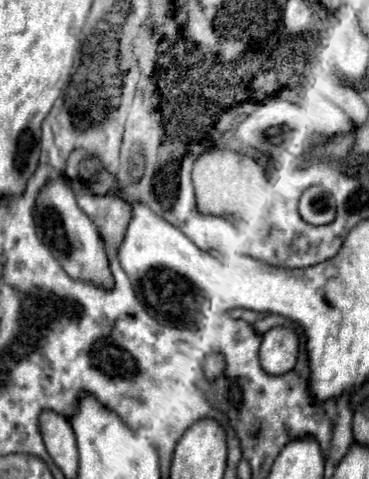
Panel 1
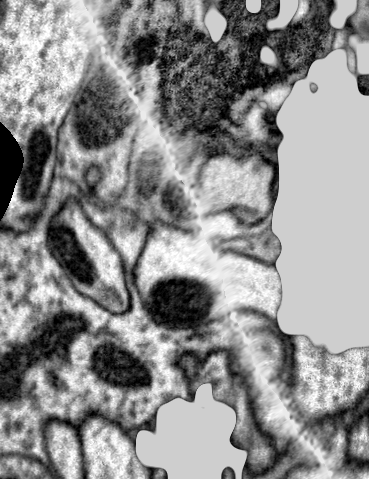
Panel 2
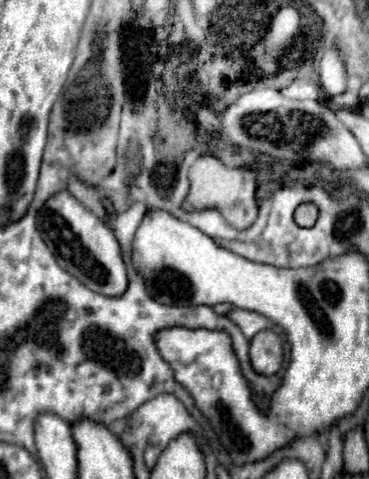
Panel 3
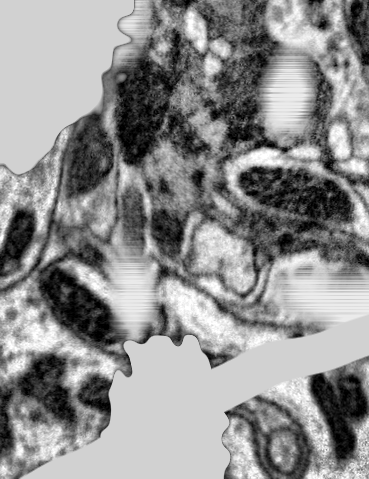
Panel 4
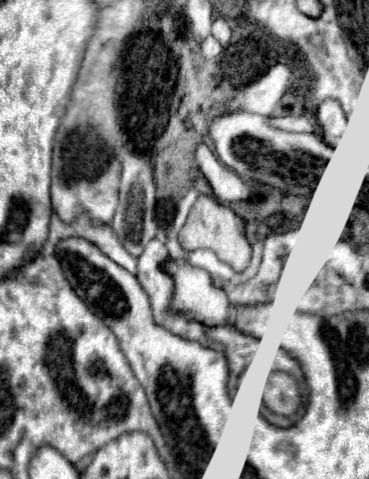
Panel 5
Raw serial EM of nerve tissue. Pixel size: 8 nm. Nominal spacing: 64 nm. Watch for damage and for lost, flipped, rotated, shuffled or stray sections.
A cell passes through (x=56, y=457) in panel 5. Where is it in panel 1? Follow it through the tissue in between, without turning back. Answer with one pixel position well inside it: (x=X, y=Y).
(x=59, y=438)

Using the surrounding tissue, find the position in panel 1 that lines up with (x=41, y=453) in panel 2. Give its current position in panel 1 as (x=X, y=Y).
(x=42, y=451)

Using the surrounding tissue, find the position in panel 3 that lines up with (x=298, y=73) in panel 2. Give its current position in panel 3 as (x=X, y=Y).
(x=288, y=81)

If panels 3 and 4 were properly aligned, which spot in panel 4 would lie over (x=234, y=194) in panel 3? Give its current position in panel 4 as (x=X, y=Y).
(x=237, y=255)

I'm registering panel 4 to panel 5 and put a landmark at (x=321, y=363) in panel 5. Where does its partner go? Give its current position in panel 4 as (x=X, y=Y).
(x=319, y=422)

